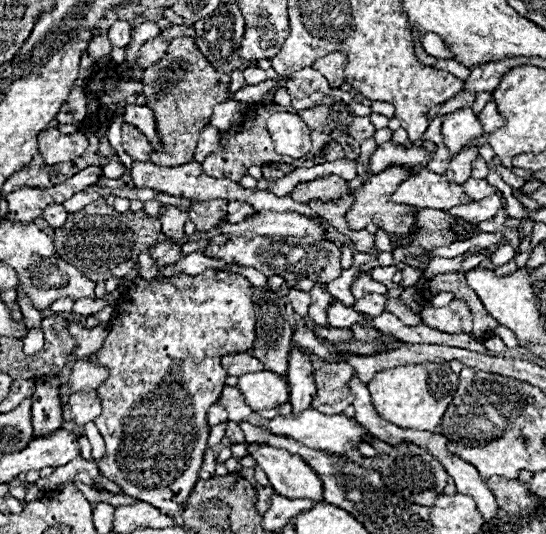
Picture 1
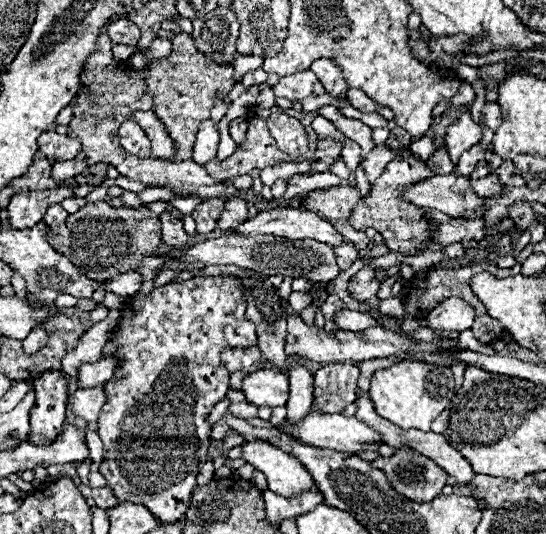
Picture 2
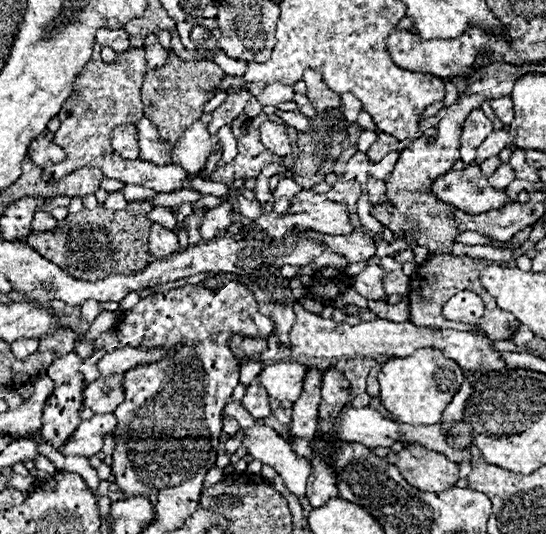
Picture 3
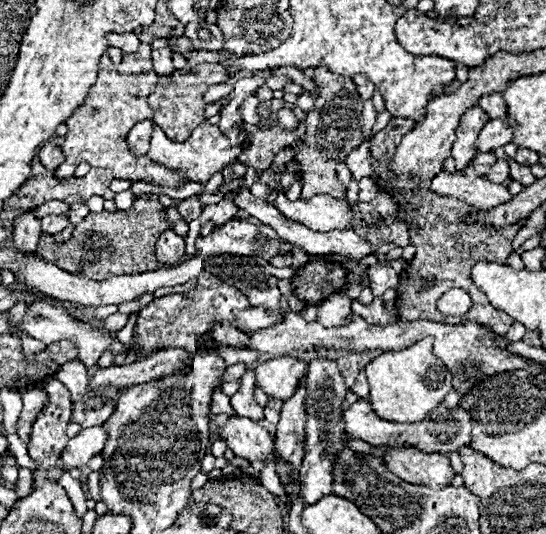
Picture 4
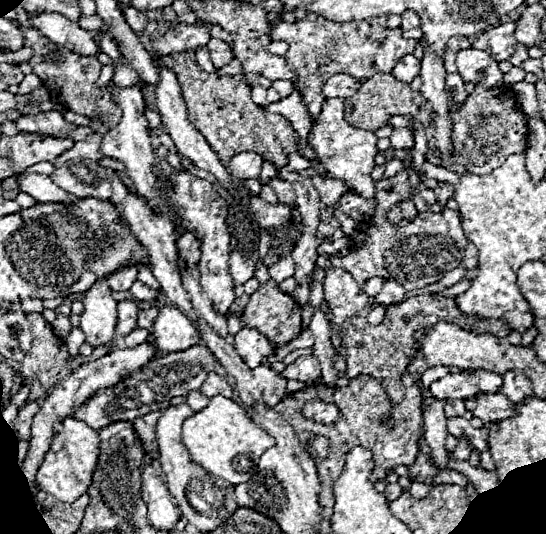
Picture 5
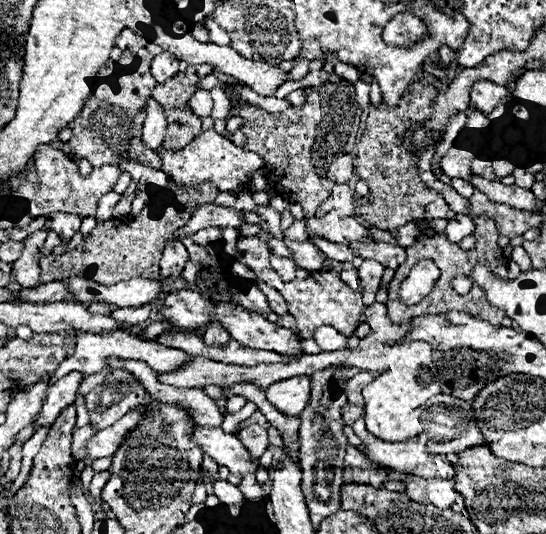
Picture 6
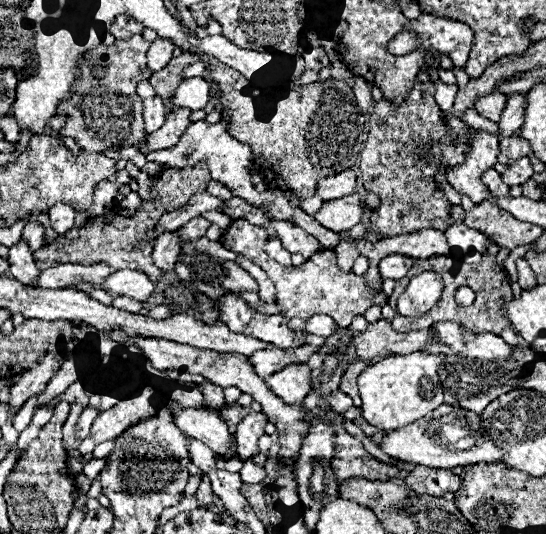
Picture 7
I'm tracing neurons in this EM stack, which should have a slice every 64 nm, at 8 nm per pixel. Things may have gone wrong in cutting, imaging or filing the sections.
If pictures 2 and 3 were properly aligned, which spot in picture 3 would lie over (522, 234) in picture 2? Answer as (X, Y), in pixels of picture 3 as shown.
(533, 228)

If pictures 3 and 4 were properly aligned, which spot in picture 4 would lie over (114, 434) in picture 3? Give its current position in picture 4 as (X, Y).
(101, 449)

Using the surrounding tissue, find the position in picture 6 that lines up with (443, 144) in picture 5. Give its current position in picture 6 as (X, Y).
(250, 71)

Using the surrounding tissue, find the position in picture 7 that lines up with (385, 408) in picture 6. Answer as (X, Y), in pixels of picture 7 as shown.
(381, 396)

